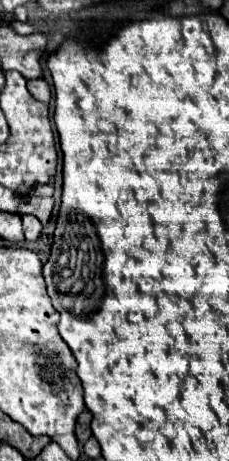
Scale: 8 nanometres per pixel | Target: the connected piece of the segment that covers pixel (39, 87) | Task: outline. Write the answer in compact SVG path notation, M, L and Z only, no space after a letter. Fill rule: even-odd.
M30 79L28 81L28 89L30 89L34 99L38 99L42 103L50 101L50 87L48 87L48 83L44 79Z

